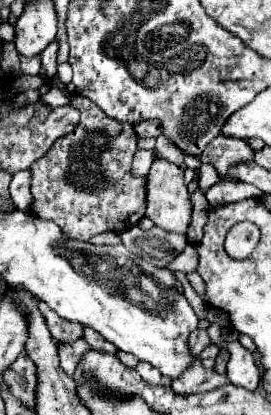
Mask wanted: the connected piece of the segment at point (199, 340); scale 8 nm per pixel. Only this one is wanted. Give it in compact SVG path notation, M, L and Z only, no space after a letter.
M196 329L196 331L190 335L190 339L188 339L190 355L194 355L194 357L198 357L206 345L210 345L210 337L208 337L208 333L206 333L206 331Z

